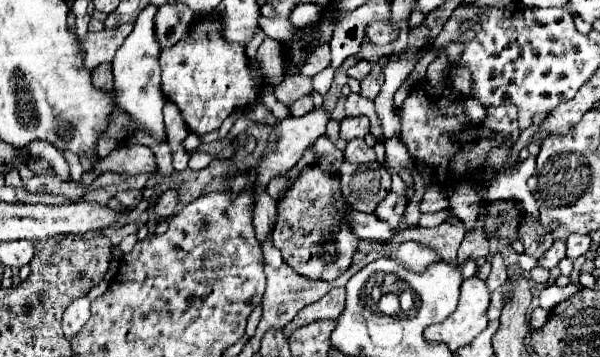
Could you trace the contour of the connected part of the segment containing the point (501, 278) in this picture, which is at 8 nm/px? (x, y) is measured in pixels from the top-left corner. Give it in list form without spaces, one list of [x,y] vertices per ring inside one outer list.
[[[494,256],[494,260],[492,260],[492,272],[490,272],[488,280],[486,280],[488,290],[490,292],[498,290],[506,282],[506,278],[508,278],[508,270],[506,270],[506,266],[502,262],[502,256]]]

